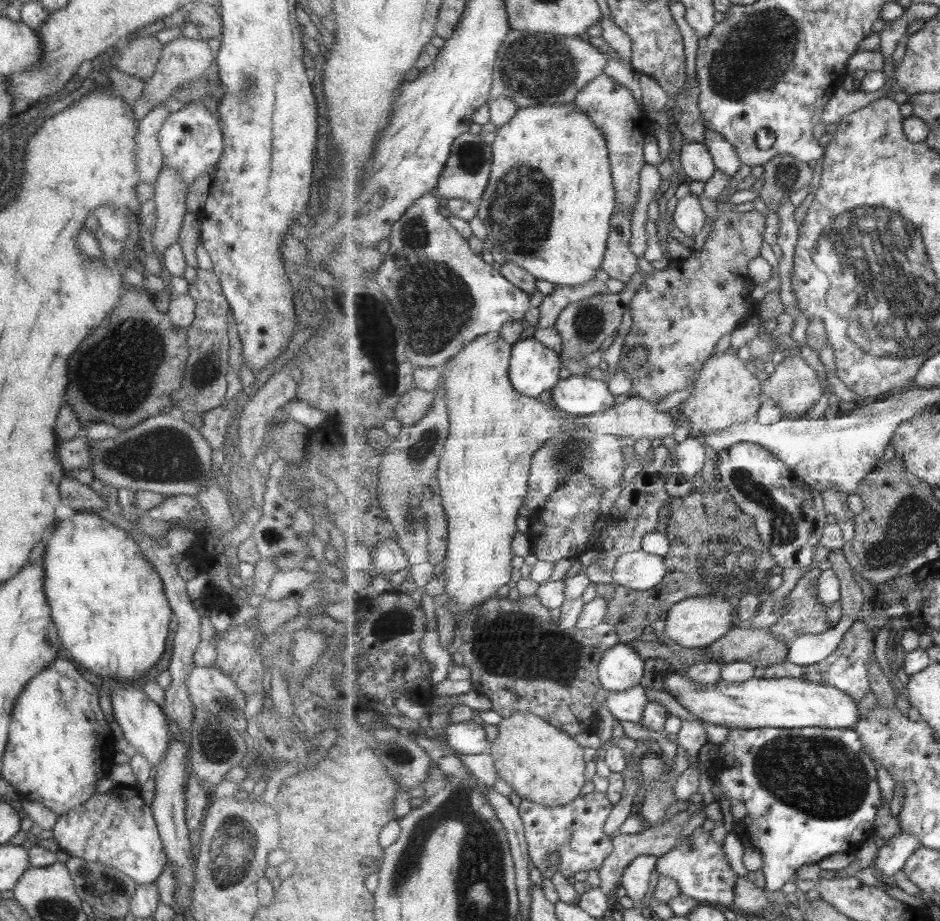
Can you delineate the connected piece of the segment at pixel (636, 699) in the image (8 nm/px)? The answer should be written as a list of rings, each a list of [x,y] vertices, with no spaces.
[[[637,685],[624,691],[608,691],[605,706],[615,719],[641,722],[650,703],[645,687]]]

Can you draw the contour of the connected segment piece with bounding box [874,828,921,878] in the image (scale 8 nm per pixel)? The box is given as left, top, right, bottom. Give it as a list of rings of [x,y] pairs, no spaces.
[[[903,831],[899,836],[883,843],[878,850],[877,858],[874,860],[874,868],[885,878],[893,877],[897,872],[903,870],[907,860],[915,851],[921,847],[921,840],[910,832]]]

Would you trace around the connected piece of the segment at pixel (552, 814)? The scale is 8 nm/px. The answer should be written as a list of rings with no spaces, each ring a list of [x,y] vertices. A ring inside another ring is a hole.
[[[593,791],[577,797],[572,803],[557,806],[545,806],[524,799],[519,809],[526,828],[530,858],[545,879],[552,880],[555,872],[561,872],[567,879],[575,876],[577,872],[599,872],[605,860],[613,853],[614,840],[604,831],[604,826],[614,804],[609,802],[605,792]],[[548,852],[561,855],[559,864],[549,866],[548,862],[544,862]]]

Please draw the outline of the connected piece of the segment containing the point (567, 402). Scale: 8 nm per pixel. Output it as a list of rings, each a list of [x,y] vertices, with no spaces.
[[[571,375],[552,389],[553,401],[569,416],[586,417],[609,411],[615,404],[615,396],[604,379],[593,380],[587,376]]]

